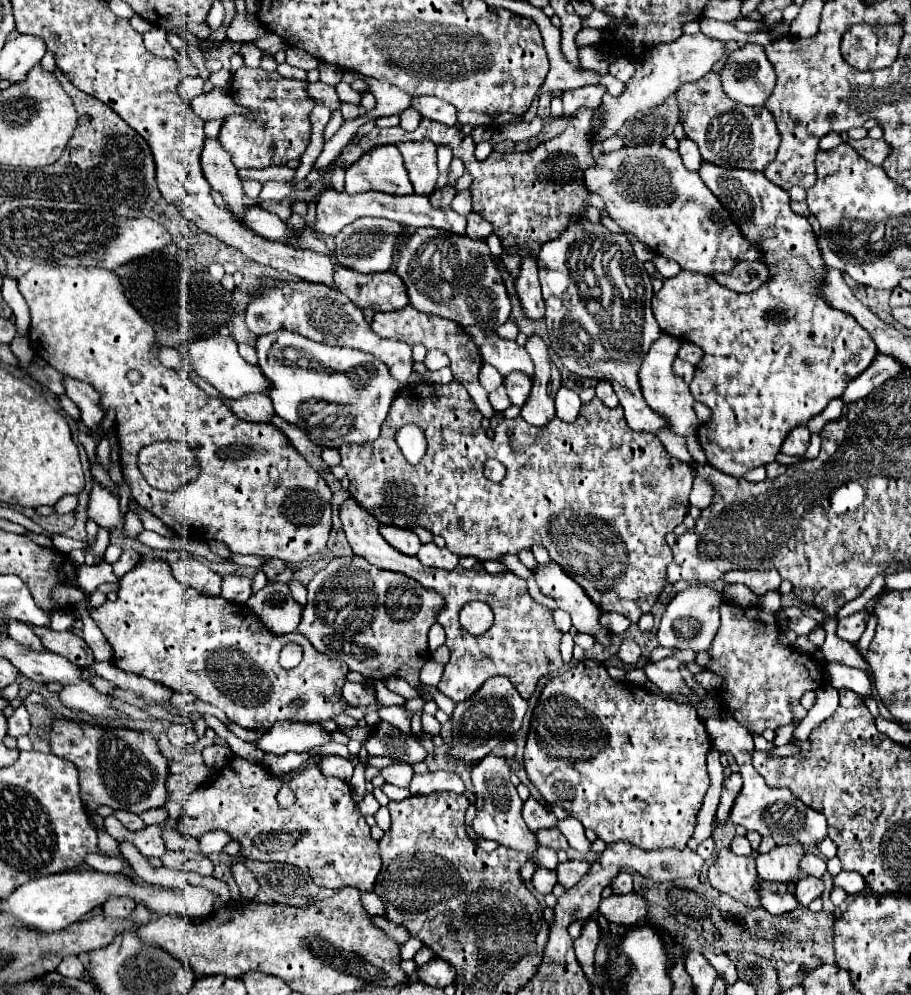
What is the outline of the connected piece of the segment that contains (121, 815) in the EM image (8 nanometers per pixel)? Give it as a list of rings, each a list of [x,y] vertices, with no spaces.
[[[114,812],[114,816],[116,816],[128,830],[132,830],[132,832],[146,828],[146,824],[142,822],[142,818],[136,816],[136,814],[132,814],[132,812]]]

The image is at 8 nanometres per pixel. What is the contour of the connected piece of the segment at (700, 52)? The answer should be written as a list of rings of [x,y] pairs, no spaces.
[[[702,32],[688,36],[682,34],[678,40],[670,44],[660,44],[650,48],[638,62],[636,74],[630,82],[626,82],[626,90],[622,96],[614,98],[610,94],[604,94],[602,98],[602,110],[604,110],[604,122],[598,130],[594,130],[594,142],[602,142],[618,132],[624,120],[628,120],[638,110],[648,110],[660,106],[670,94],[674,94],[684,82],[694,82],[708,74],[712,66],[726,54],[726,42],[704,36]]]

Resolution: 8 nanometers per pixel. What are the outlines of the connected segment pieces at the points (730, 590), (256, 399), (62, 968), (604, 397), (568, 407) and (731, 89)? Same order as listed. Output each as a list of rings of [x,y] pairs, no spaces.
[[[724,584],[722,594],[726,600],[736,602],[738,606],[756,606],[758,596],[744,584]]]
[[[250,394],[240,400],[224,400],[224,404],[248,422],[270,422],[274,418],[274,406],[268,394]]]
[[[68,956],[68,958],[64,958],[60,962],[58,972],[62,976],[70,976],[70,978],[84,978],[86,970],[84,970],[84,964],[82,964],[82,960],[78,956]]]
[[[604,380],[598,382],[598,386],[596,386],[596,396],[598,396],[608,408],[616,408],[616,406],[618,406],[618,396],[614,394],[610,382],[604,382]]]
[[[562,386],[562,388],[558,390],[558,394],[556,394],[554,406],[556,406],[556,416],[558,416],[560,420],[564,420],[564,422],[574,422],[576,416],[578,416],[578,412],[580,412],[582,402],[580,402],[580,396],[578,396],[576,390]]]
[[[746,44],[732,52],[718,74],[722,78],[724,92],[734,102],[746,106],[764,106],[776,82],[774,68],[766,58],[764,48],[758,44]]]

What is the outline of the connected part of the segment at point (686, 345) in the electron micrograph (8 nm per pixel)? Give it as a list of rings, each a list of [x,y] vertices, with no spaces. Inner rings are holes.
[[[682,342],[682,346],[680,346],[680,352],[678,352],[678,358],[682,358],[682,360],[688,360],[690,364],[698,364],[700,360],[702,360],[702,350],[698,348],[698,346],[694,346],[694,344],[690,344],[690,342]]]

